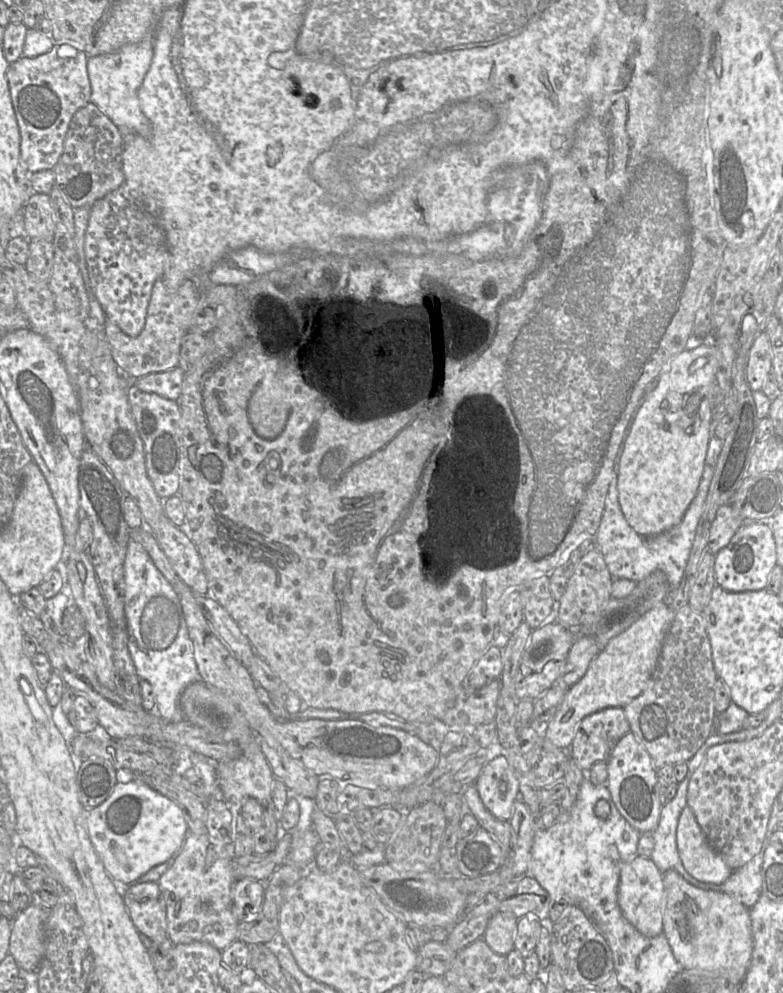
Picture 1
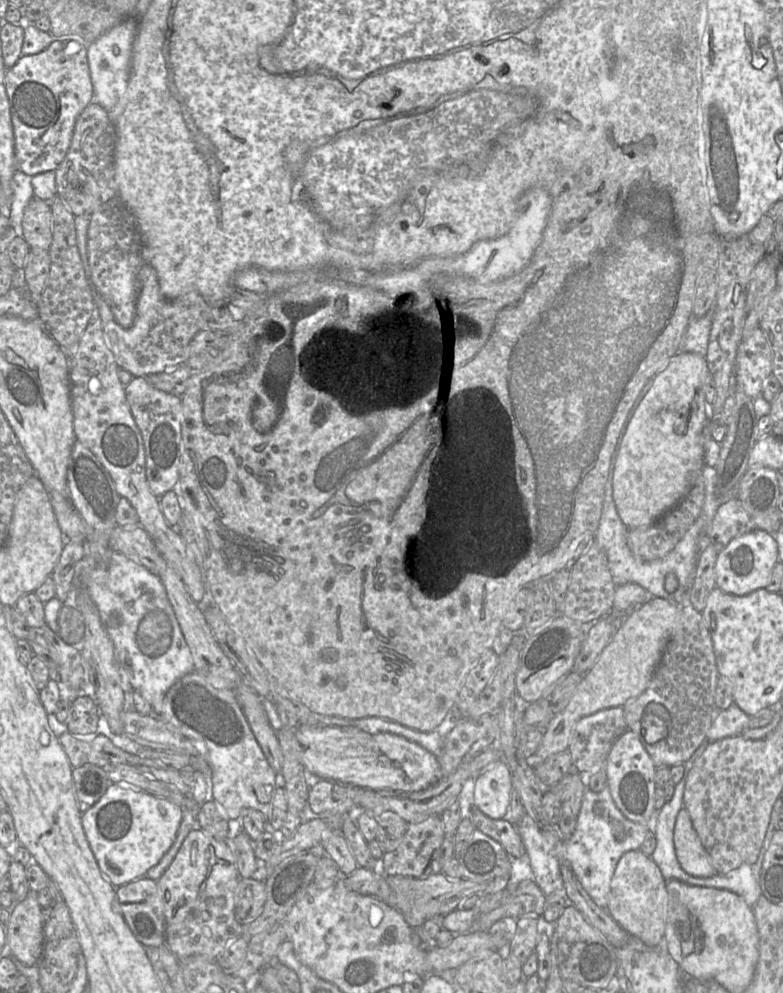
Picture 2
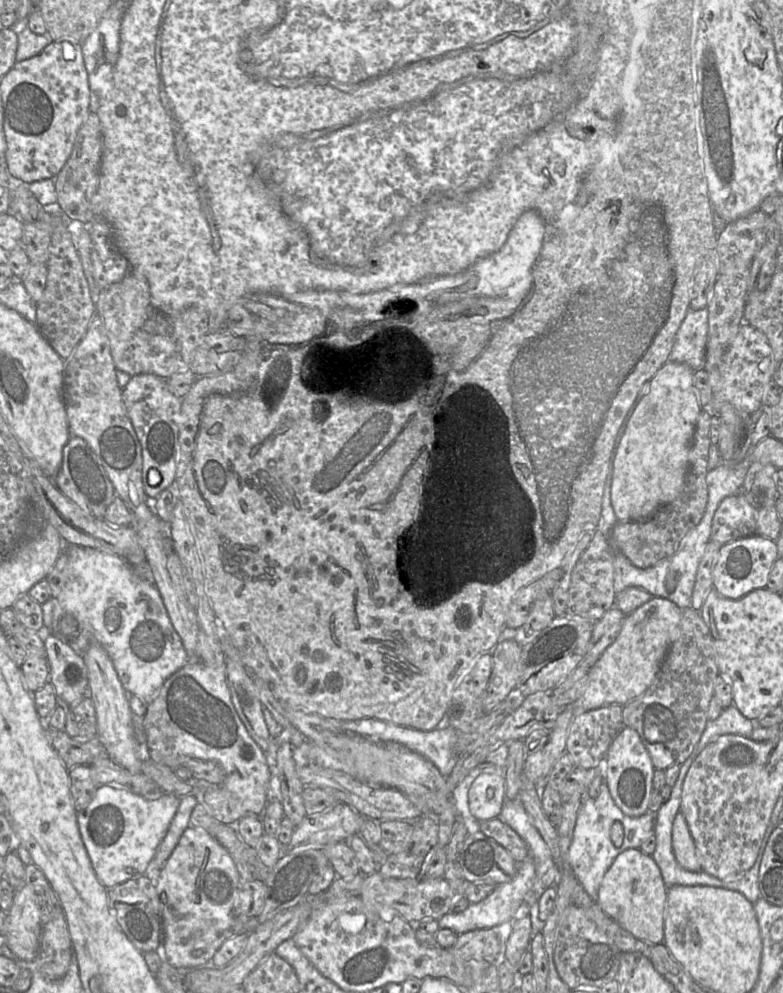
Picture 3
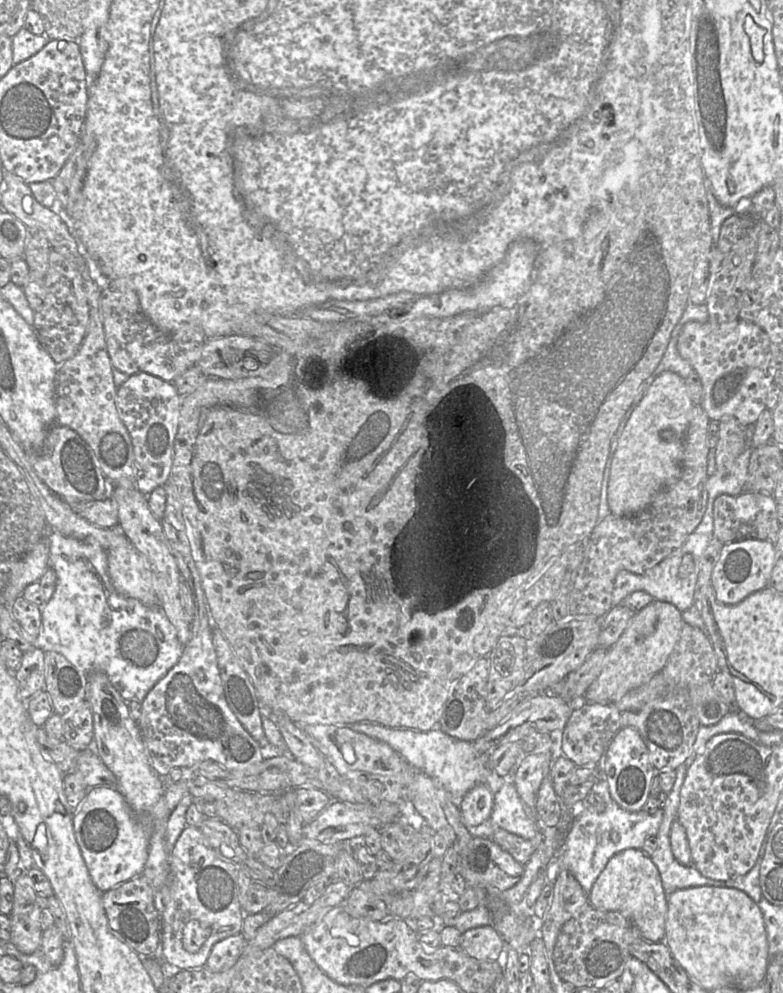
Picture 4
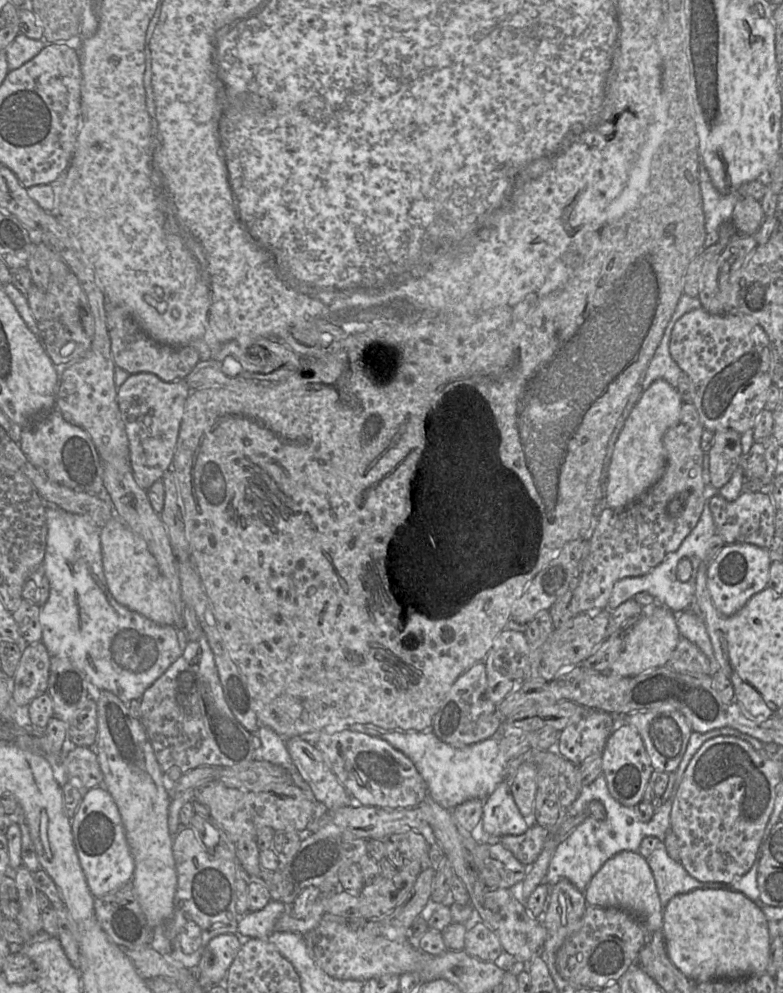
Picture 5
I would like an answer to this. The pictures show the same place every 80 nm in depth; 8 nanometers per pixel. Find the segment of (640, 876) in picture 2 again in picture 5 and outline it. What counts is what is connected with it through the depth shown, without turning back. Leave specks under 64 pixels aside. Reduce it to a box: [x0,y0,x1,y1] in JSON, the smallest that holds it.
[584,851,663,934]

